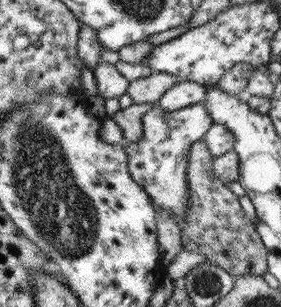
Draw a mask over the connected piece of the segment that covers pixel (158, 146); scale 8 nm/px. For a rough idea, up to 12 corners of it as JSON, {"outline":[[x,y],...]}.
{"outline":[[202,101],[141,117],[123,143],[151,205],[187,214],[189,149],[213,121]]}

